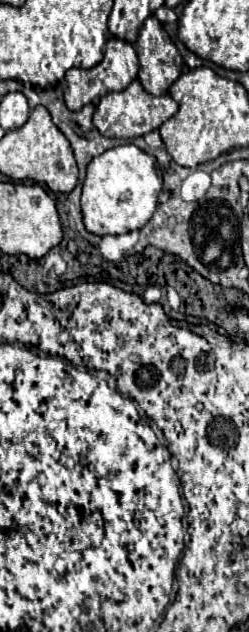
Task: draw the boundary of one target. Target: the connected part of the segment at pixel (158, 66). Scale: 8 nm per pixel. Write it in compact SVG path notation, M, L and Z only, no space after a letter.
M149 16L143 22L139 38L135 42L135 50L141 66L141 86L153 96L167 94L169 86L181 74L181 54L155 16Z

